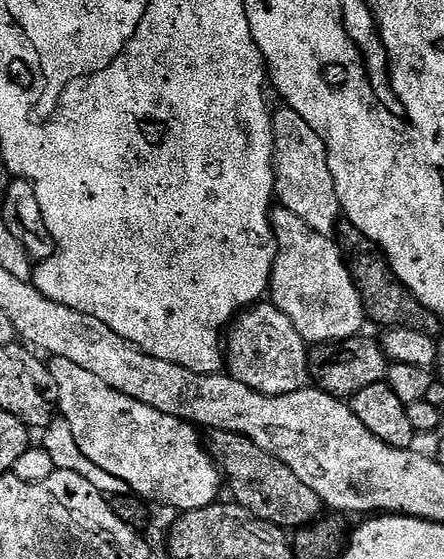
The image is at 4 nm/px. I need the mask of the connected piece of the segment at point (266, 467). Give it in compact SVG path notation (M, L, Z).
M211 432L209 451L219 467L222 479L231 487L230 499L246 510L248 517L264 520L284 530L298 530L320 519L325 505L322 500L273 454L261 450L249 438L232 432Z

